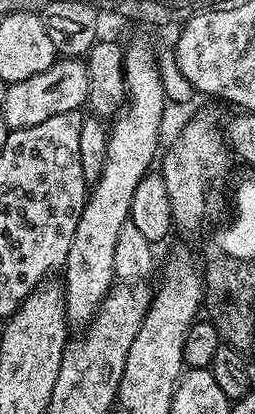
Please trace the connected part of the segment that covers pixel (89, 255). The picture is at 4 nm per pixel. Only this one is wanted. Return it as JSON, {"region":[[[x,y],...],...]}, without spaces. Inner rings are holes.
{"region":[[[135,42],[124,49],[123,80],[124,101],[108,129],[105,166],[97,182],[90,185],[81,218],[77,218],[77,230],[73,230],[73,246],[69,246],[67,260],[61,269],[67,323],[71,326],[90,324],[95,311],[116,283],[113,253],[117,234],[121,234],[121,226],[129,222],[137,182],[152,171],[150,163],[157,152],[159,128],[167,107],[156,51],[145,43]]]}

